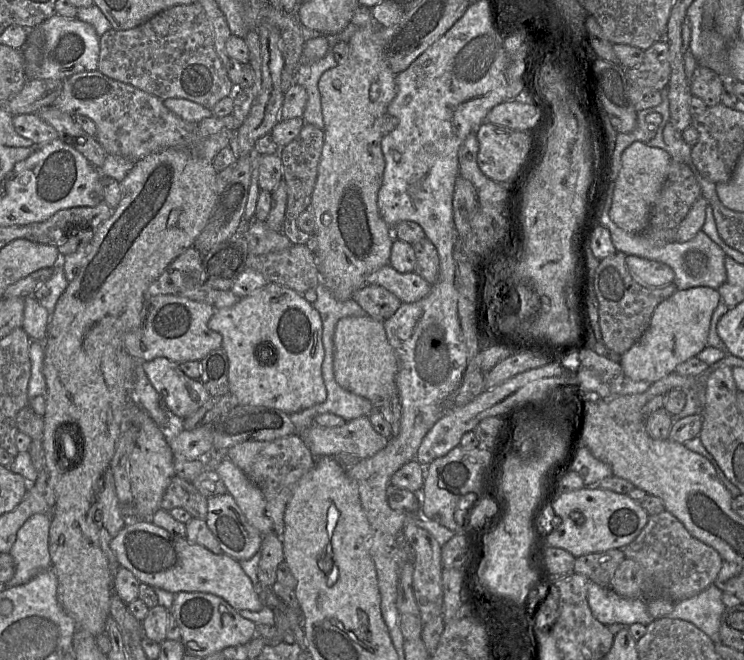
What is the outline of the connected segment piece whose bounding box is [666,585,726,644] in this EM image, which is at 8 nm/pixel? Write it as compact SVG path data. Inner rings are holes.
M710 585L699 594L675 602L675 607L666 617L689 622L701 630L714 643L720 643L719 628L721 616L725 610L722 592Z

